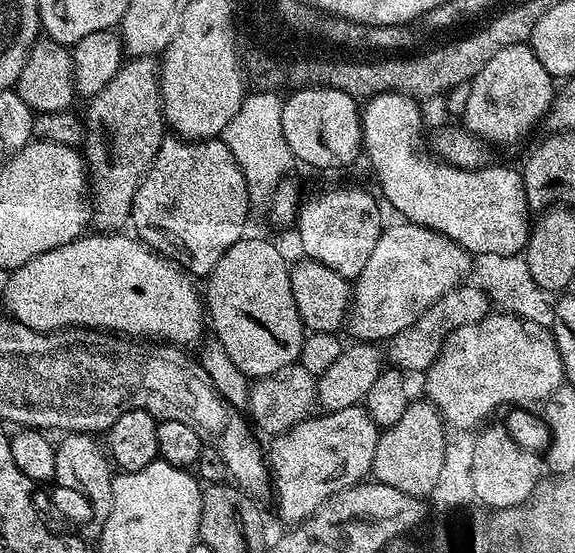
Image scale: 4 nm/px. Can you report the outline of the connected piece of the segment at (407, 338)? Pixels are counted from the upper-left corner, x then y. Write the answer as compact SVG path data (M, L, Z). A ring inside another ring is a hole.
M459 285L448 293L444 293L444 297L437 299L415 323L408 325L408 329L392 336L388 341L388 347L390 347L388 359L389 362L390 359L394 362L391 364L397 370L403 373L411 373L410 371L425 373L436 361L436 357L442 351L443 343L457 327L468 325L472 321L480 321L491 314L492 304L487 299L485 292L475 285L466 286Z

